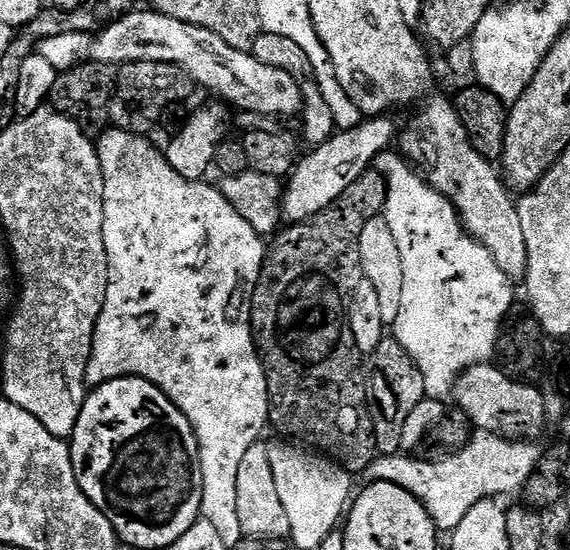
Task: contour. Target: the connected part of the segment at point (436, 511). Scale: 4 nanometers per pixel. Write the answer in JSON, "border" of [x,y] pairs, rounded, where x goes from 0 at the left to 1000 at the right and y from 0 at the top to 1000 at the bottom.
{"border":[[[835,782],[816,811],[779,835],[742,840],[700,824],[660,829],[637,858],[642,876],[693,880],[725,896],[740,916],[768,967],[789,969],[818,933],[844,909],[868,907],[882,898],[909,898],[951,835],[951,815],[926,800],[891,800],[861,784]]]}

